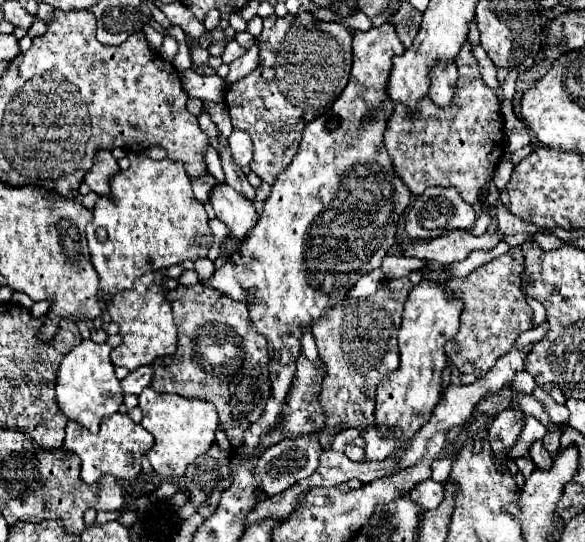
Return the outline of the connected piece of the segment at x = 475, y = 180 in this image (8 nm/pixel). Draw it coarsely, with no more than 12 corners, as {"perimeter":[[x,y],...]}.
{"perimeter":[[469,42],[449,108],[395,108],[385,146],[421,194],[465,202],[505,152],[499,96]]}

